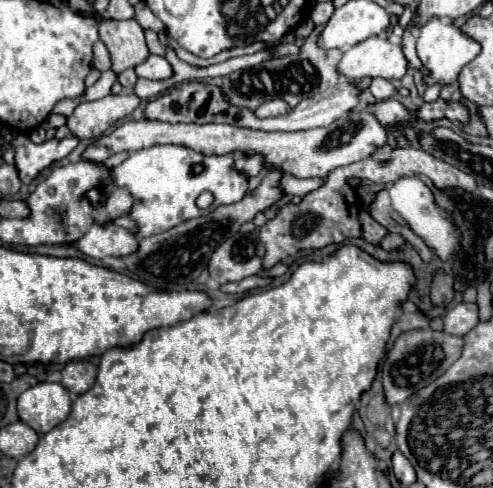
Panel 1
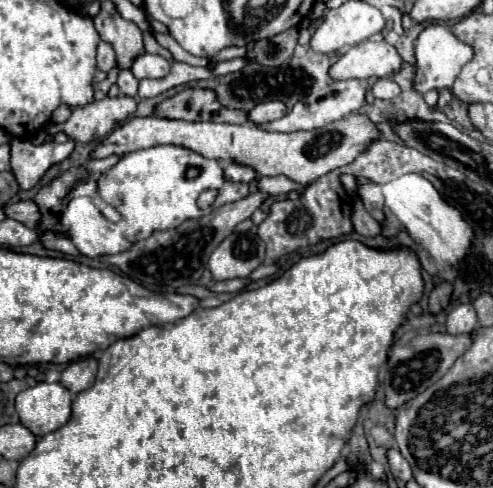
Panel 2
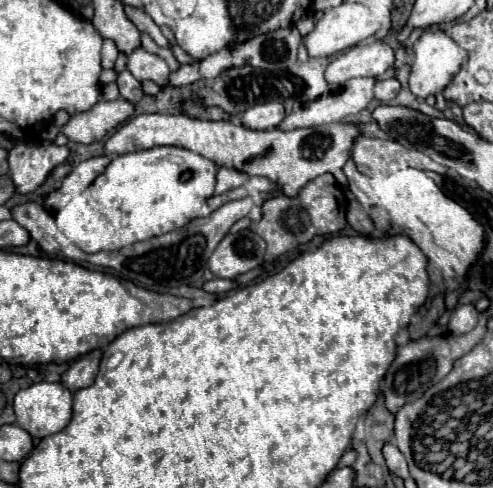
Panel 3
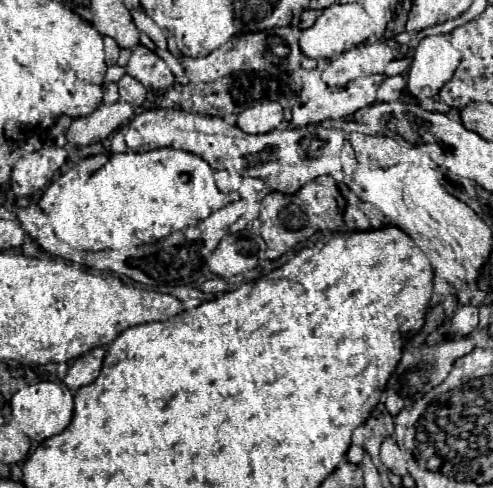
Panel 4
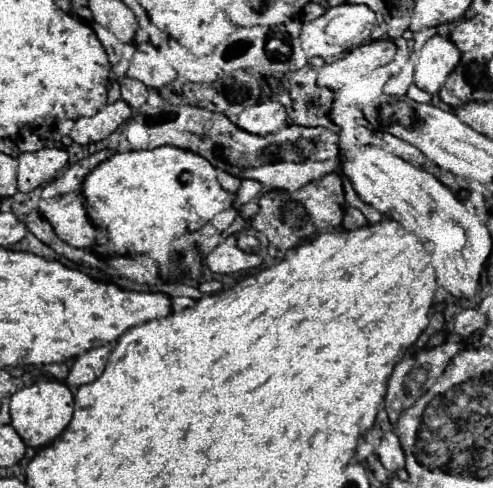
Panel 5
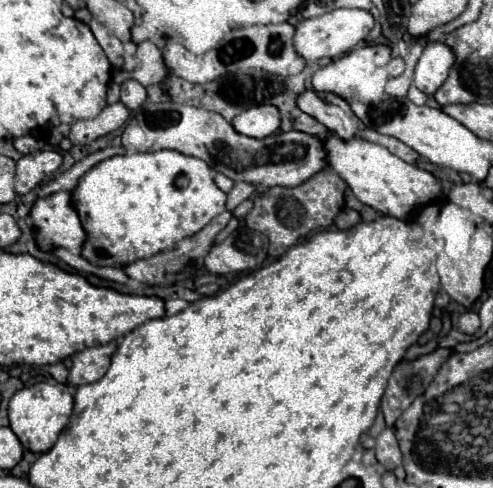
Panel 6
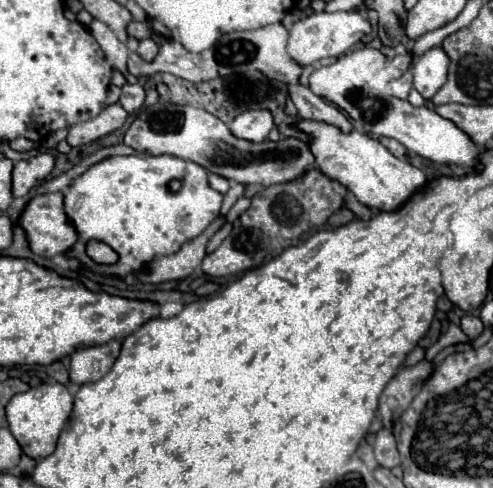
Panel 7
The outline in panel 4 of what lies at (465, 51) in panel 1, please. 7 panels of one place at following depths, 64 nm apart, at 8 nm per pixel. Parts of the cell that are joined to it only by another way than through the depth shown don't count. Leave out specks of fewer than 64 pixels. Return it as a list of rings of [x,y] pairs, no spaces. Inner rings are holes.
[[[426,36],[412,54],[408,90],[412,96],[436,96],[452,78],[462,56],[446,36]]]

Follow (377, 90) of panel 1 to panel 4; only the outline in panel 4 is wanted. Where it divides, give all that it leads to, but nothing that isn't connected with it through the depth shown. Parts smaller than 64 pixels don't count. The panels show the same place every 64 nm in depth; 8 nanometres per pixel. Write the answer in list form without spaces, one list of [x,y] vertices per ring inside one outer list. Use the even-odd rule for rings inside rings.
[[[398,74],[392,78],[384,78],[378,88],[378,98],[384,102],[398,100],[406,92],[406,74]]]

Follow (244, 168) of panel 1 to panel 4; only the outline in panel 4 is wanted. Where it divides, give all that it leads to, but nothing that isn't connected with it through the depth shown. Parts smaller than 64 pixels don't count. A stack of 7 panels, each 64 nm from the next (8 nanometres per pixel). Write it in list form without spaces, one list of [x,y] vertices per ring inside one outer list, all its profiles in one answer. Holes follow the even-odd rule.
[[[216,170],[216,186],[224,192],[238,192],[242,186],[242,178],[236,172]]]

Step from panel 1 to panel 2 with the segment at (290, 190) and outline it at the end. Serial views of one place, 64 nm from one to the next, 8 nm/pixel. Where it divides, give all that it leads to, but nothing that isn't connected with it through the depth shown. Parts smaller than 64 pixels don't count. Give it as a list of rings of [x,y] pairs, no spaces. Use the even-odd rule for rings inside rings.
[[[258,176],[258,178],[254,178],[254,184],[260,192],[266,192],[270,196],[280,196],[280,194],[288,194],[290,190],[298,190],[298,184],[294,184],[292,180],[288,180],[284,176],[276,176],[276,178]]]

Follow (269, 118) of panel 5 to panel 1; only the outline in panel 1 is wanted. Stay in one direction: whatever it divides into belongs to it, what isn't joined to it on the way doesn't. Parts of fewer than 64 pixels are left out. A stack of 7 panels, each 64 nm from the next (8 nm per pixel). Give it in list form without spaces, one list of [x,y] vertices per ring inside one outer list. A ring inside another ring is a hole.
[[[268,100],[264,102],[262,106],[256,108],[256,116],[258,118],[270,118],[270,116],[280,116],[280,114],[286,114],[290,108],[288,104],[284,104],[284,100]]]

